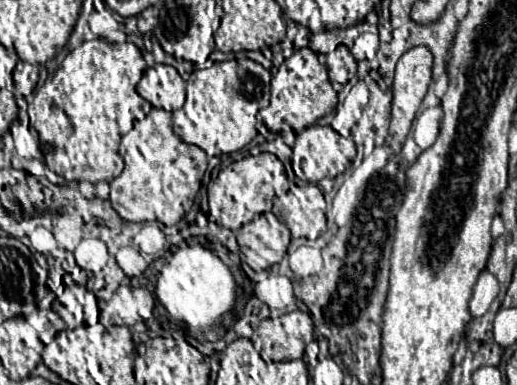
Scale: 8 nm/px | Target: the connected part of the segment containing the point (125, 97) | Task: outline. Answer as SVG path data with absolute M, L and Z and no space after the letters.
M95 38L83 42L65 56L61 68L35 92L28 106L30 125L39 132L45 162L55 174L63 176L69 182L89 180L93 184L101 180L111 182L121 174L123 158L119 156L119 140L133 128L136 120L144 119L152 108L152 105L139 96L136 90L143 72L145 72L143 56L139 48L131 42L109 44L103 38Z

